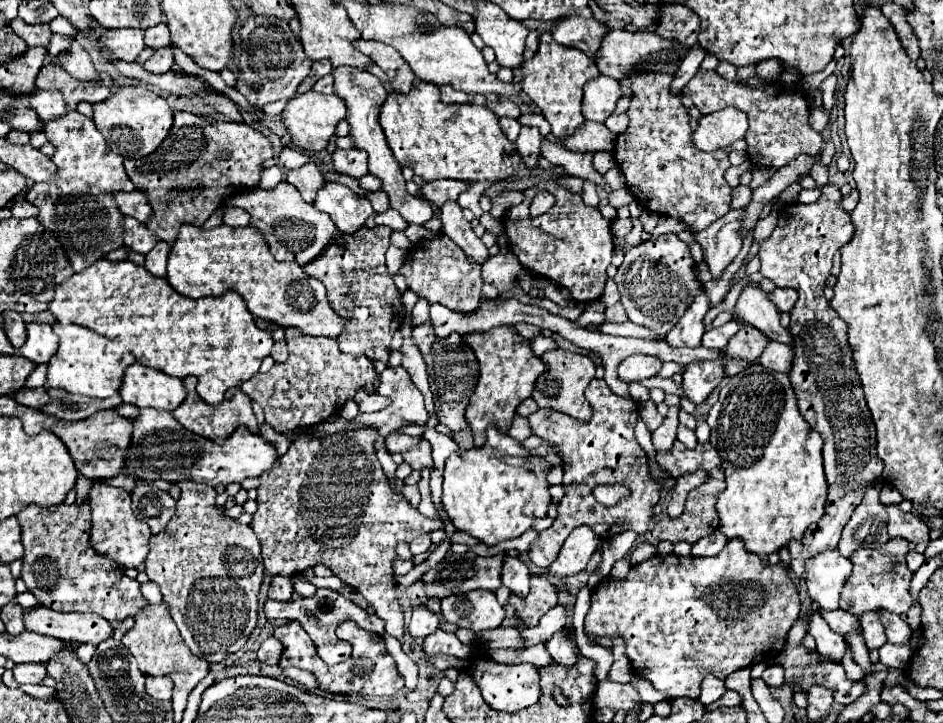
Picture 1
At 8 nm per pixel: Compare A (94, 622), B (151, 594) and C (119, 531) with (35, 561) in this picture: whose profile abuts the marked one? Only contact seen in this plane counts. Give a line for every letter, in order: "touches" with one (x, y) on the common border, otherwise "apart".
A: touches (79, 612)
B: touches (143, 595)
C: touches (93, 545)

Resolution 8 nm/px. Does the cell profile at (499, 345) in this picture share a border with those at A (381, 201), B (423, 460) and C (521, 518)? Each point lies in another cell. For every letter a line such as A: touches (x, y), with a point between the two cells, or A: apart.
A: apart
B: apart
C: touches (485, 434)

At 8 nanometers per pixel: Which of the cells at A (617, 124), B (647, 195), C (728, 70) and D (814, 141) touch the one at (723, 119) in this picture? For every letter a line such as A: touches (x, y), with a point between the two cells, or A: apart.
A: apart
B: touches (701, 149)
C: apart
D: touches (736, 109)

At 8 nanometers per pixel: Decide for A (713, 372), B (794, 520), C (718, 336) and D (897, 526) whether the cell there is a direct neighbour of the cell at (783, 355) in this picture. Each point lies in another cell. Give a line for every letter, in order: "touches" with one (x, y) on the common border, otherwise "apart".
A: apart
B: touches (771, 369)
C: apart
D: apart

